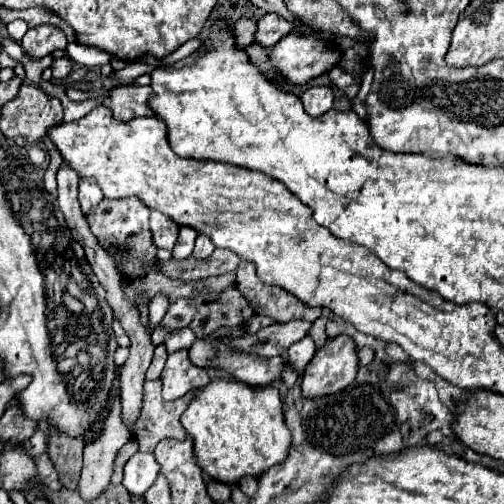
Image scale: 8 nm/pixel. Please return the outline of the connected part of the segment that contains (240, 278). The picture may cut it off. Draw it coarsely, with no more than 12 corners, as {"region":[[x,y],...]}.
{"region":[[255,264],[237,268],[237,288],[257,314],[277,322],[321,316],[279,286],[259,280]]}

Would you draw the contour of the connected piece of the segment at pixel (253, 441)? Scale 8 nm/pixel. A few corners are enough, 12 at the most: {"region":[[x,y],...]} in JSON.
{"region":[[211,380],[181,424],[225,484],[287,458],[275,386]]}

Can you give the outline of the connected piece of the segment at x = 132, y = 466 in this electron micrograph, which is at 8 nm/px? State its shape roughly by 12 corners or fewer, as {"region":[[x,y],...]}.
{"region":[[137,452],[125,464],[123,486],[143,496],[159,474],[153,454]]}

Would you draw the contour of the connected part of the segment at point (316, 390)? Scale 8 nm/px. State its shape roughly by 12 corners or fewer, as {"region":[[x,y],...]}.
{"region":[[327,338],[301,380],[309,398],[341,392],[359,370],[355,342]]}

